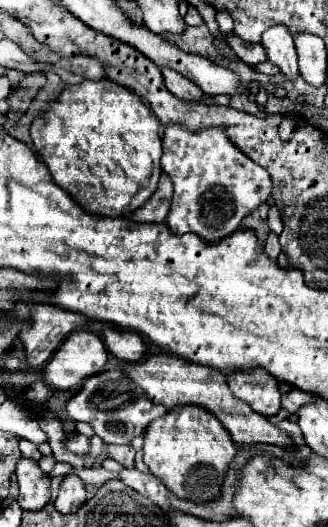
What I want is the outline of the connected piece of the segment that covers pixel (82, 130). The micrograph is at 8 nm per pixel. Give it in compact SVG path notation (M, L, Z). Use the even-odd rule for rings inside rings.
M110 79L88 81L88 85L80 85L80 89L64 89L60 97L50 103L46 115L38 117L32 123L30 133L34 149L46 163L52 179L92 215L100 213L102 217L128 217L132 211L142 207L158 187L158 179L162 173L160 121L136 93L112 83Z

